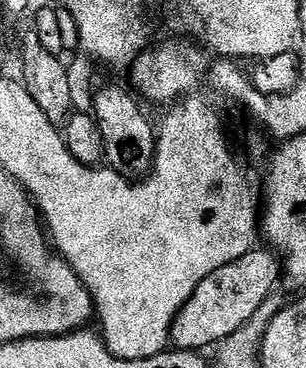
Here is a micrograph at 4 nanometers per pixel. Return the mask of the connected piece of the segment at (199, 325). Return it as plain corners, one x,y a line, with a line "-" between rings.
270,249
267,250
251,250
233,264
217,268
213,276
207,276
197,286
191,299
184,304
175,323
171,325
174,349
203,352
206,351
206,346
218,347
229,336
233,336
233,332
237,332
241,324
249,324
249,320
253,320
257,308
261,308
261,304
265,304
265,300
276,293
275,285
279,278
281,282
280,263
276,255

